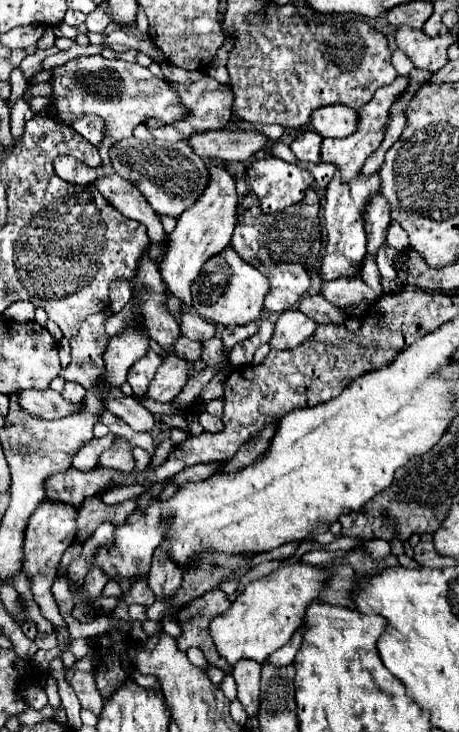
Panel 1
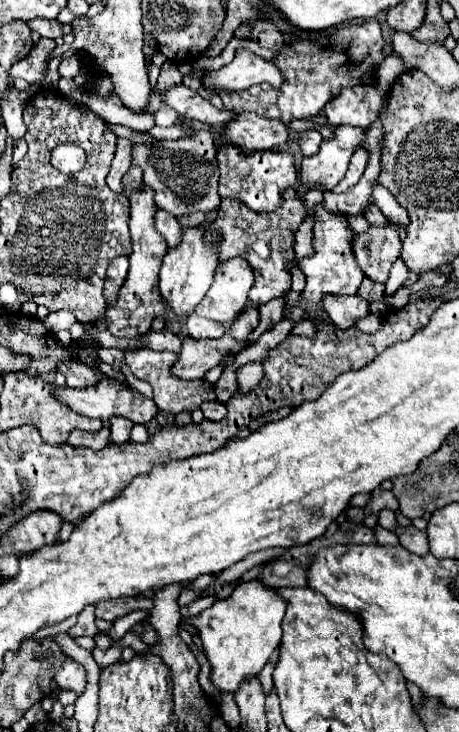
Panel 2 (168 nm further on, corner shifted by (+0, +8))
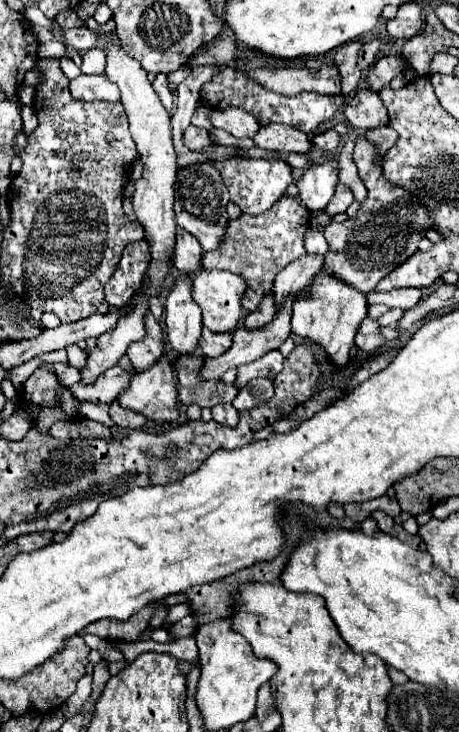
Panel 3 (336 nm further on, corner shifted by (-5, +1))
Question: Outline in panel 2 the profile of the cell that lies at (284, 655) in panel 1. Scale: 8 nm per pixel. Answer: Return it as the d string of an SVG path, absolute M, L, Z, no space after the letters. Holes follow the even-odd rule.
M278 650L270 656L268 664L262 668L262 672L260 672L260 676L258 676L258 680L260 680L260 684L262 684L262 690L264 690L266 696L272 692L272 672L274 672L276 660L278 660Z

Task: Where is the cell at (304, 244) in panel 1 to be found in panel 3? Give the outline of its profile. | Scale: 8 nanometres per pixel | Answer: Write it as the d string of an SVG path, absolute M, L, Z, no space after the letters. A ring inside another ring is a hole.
M283 195L269 211L265 211L257 217L241 215L239 219L229 221L221 247L217 247L217 251L209 251L203 255L203 267L205 269L225 269L225 271L245 277L249 289L247 289L245 297L241 299L241 305L247 311L255 311L257 303L261 303L265 293L269 293L269 289L273 287L275 275L287 263L305 255L303 235L305 235L307 227L309 227L309 211L301 203L301 199Z

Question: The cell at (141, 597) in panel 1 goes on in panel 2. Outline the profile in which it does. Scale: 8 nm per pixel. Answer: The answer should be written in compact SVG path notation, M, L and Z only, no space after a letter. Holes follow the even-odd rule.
M140 596L140 600L104 600L104 604L96 606L96 618L114 622L120 616L126 616L134 610L152 610L152 600L146 596Z

